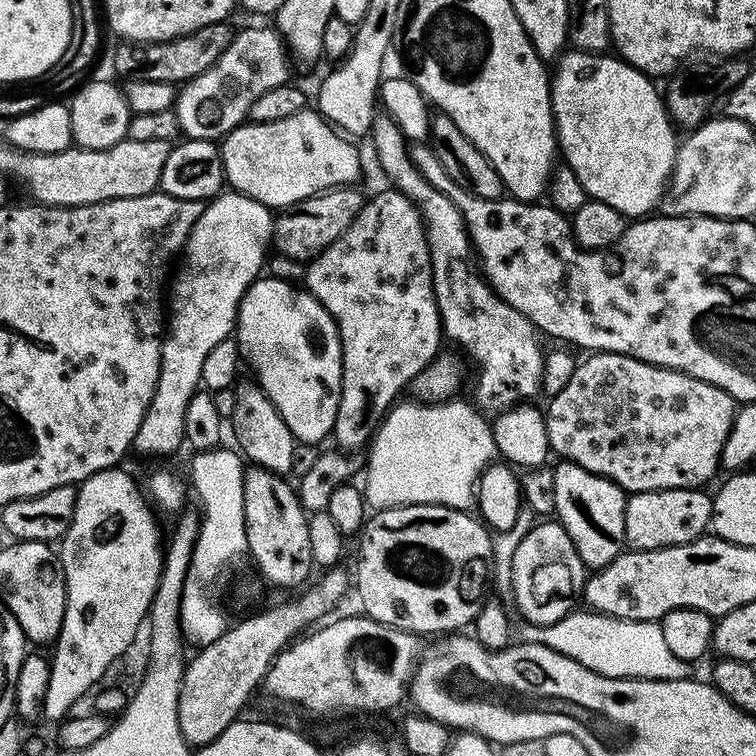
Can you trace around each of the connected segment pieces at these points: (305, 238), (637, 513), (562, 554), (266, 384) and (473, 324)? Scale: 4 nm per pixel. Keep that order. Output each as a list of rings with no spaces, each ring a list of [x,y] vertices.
[[[342,186],[338,189],[329,189],[279,213],[274,222],[273,245],[275,249],[278,248],[277,251],[283,257],[301,262],[308,262],[319,256],[324,252],[326,246],[332,245],[350,227],[354,218],[364,207],[365,197],[362,198],[355,188],[354,186]]]
[[[703,487],[675,488],[674,490],[654,490],[653,492],[634,492],[624,502],[624,543],[637,552],[658,550],[694,542],[709,531],[712,522],[712,496],[704,493]]]
[[[536,522],[513,556],[510,598],[520,616],[533,625],[554,624],[573,611],[586,579],[584,563],[574,550],[574,542],[570,542],[570,534],[558,522],[546,523],[550,522]]]
[[[257,278],[241,298],[234,339],[240,346],[240,354],[247,367],[248,364],[252,367],[251,375],[268,395],[270,402],[274,402],[278,414],[282,414],[282,422],[290,426],[292,436],[301,445],[316,444],[324,439],[327,441],[338,414],[342,386],[342,346],[332,316],[313,298],[311,292],[286,280]]]
[[[390,115],[376,116],[371,126],[371,140],[381,170],[392,179],[391,187],[410,198],[424,218],[432,250],[433,284],[440,310],[442,336],[447,343],[449,340],[457,344],[476,367],[476,389],[471,397],[475,407],[484,414],[499,414],[517,402],[536,398],[532,396],[539,397],[545,354],[545,349],[540,348],[541,337],[524,314],[496,293],[475,265],[470,265],[468,260],[460,260],[460,256],[472,254],[474,247],[458,206],[454,206],[446,194],[430,186],[430,182],[418,174],[408,153],[409,141]]]

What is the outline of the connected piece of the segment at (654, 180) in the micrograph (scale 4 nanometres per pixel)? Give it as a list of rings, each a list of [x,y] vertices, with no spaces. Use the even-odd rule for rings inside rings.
[[[565,50],[560,53],[555,61],[556,69],[553,67],[550,72],[550,87],[552,89],[552,122],[556,126],[556,142],[559,155],[562,160],[572,167],[572,172],[576,175],[575,183],[584,188],[587,195],[593,200],[601,200],[614,210],[618,210],[626,218],[644,218],[655,213],[660,207],[661,200],[668,186],[668,181],[672,175],[672,167],[676,161],[676,150],[678,147],[678,135],[672,129],[674,125],[673,117],[665,108],[665,101],[661,93],[648,81],[648,72],[634,67],[627,60],[616,54],[601,54],[598,52],[577,52],[575,50]]]

